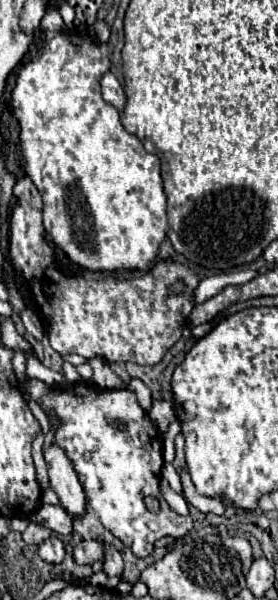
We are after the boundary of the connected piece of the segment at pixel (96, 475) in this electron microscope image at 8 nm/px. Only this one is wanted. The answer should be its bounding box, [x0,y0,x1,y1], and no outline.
[28,378,192,558]

